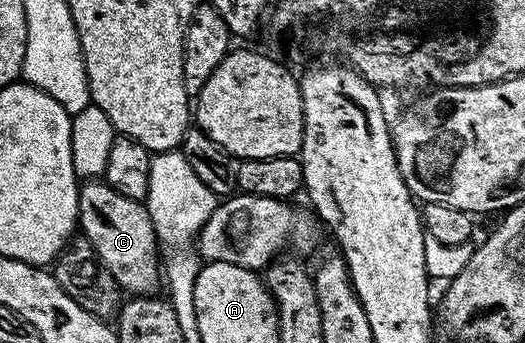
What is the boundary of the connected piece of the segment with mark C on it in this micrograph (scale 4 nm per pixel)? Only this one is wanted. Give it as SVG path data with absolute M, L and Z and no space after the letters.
M90 180L78 191L78 224L80 234L91 242L97 260L130 296L150 296L160 280L158 250L160 243L152 220L142 202L120 196L105 180Z

